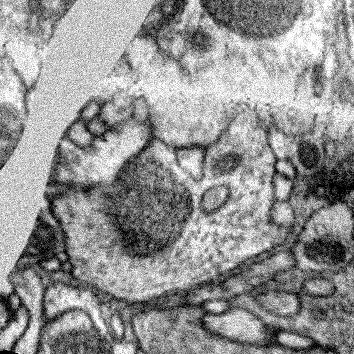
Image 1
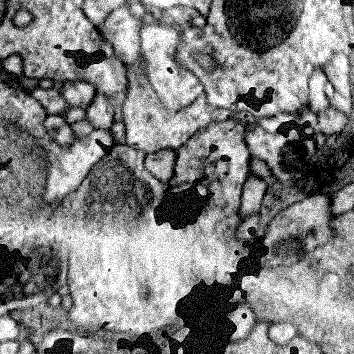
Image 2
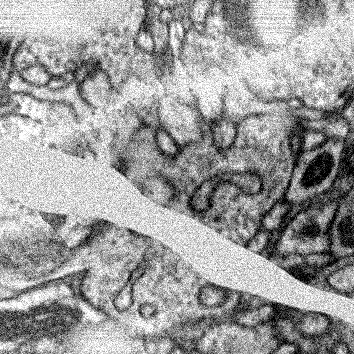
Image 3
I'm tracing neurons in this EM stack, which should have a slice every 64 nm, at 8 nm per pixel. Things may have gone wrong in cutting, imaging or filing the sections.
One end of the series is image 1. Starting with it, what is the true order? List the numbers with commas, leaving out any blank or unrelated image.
1, 2, 3

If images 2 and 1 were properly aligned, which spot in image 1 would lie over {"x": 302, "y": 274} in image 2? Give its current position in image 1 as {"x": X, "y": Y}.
{"x": 343, "y": 280}

